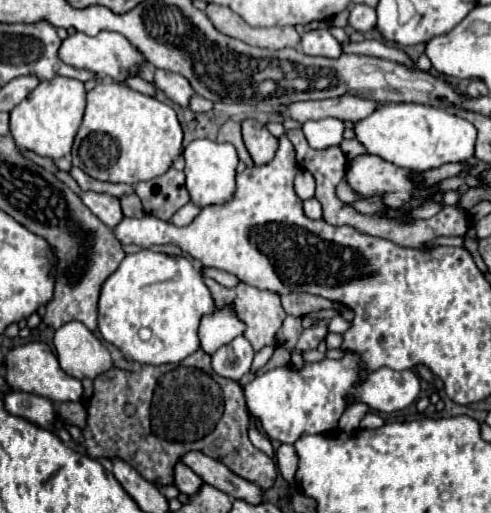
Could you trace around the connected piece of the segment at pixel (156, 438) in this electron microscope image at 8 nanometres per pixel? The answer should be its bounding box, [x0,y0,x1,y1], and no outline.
[83,350,277,490]

